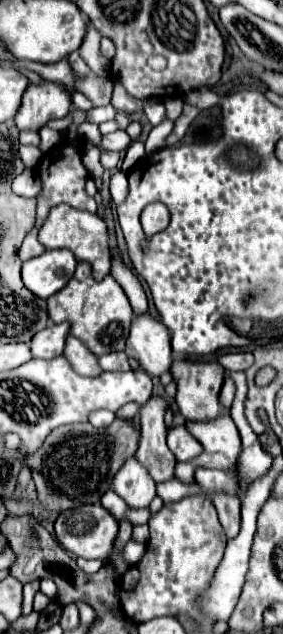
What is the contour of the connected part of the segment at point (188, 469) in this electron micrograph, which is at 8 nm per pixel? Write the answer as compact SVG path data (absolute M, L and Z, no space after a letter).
M221 417L221 421L209 421L201 425L187 423L187 429L203 445L203 453L201 457L197 457L197 461L177 463L177 473L175 473L177 479L193 481L195 467L223 469L231 475L237 473L243 447L231 417Z

